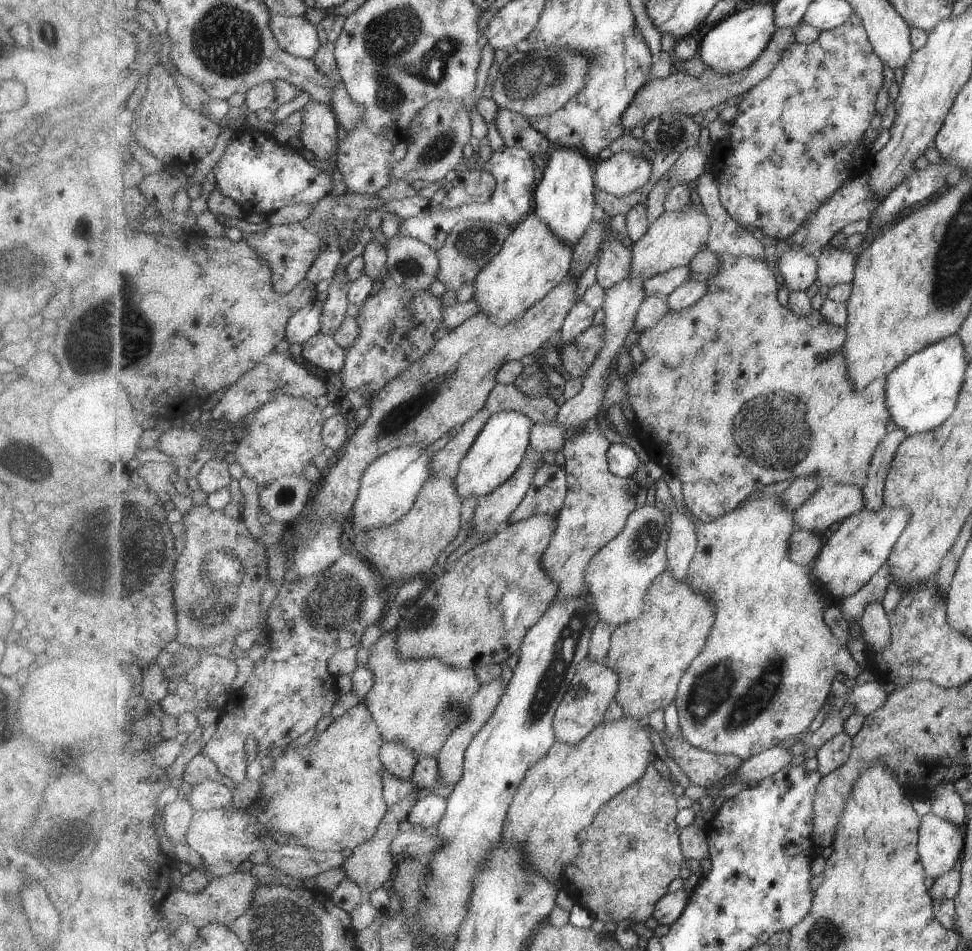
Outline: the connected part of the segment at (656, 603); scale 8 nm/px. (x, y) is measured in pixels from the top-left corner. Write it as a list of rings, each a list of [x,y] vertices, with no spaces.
[[[669,571],[653,581],[641,616],[613,631],[612,647],[605,660],[620,674],[616,702],[625,716],[645,722],[655,710],[664,710],[676,702],[681,679],[707,646],[715,620],[714,603],[686,582],[678,581]]]

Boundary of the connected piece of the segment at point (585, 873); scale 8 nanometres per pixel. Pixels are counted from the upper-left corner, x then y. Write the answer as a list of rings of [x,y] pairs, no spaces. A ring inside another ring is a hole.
[[[650,764],[643,777],[606,802],[600,808],[593,824],[579,833],[582,851],[576,861],[566,869],[567,892],[595,919],[604,923],[613,920],[617,924],[622,920],[647,922],[654,916],[656,904],[670,893],[669,884],[681,874],[687,860],[681,846],[682,831],[676,821],[679,808],[677,796],[673,792],[674,784],[672,778],[666,778]]]

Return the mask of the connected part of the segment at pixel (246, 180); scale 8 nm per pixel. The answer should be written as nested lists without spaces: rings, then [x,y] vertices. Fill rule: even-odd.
[[[251,127],[235,132],[230,145],[227,146],[225,154],[215,166],[214,171],[217,178],[215,188],[219,189],[226,197],[235,199],[247,215],[253,212],[268,217],[269,214],[292,204],[317,205],[322,198],[331,194],[333,184],[335,184],[334,178],[326,169],[316,168],[301,156],[299,146],[296,143],[279,144],[271,134]]]

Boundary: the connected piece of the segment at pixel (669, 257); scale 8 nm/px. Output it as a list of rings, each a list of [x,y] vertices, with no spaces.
[[[692,205],[685,212],[665,211],[663,216],[650,223],[648,233],[640,241],[631,246],[632,270],[631,279],[645,282],[647,279],[660,275],[671,269],[689,267],[693,257],[706,248],[712,222],[705,212],[695,210]]]

